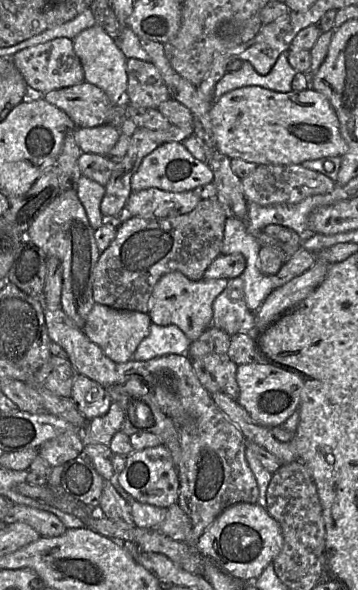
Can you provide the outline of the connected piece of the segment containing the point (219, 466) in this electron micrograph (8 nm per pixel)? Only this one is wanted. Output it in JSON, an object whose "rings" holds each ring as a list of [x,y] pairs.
{"rings":[[[61,307],[45,309],[44,319],[51,341],[66,351],[78,374],[104,388],[121,385],[131,396],[154,403],[173,421],[181,448],[179,461],[176,462],[178,504],[192,523],[186,539],[191,547],[195,548],[200,536],[226,508],[237,503],[257,504],[259,488],[246,461],[247,440],[200,384],[187,355],[168,354],[146,361],[116,363],[87,338]]]}

